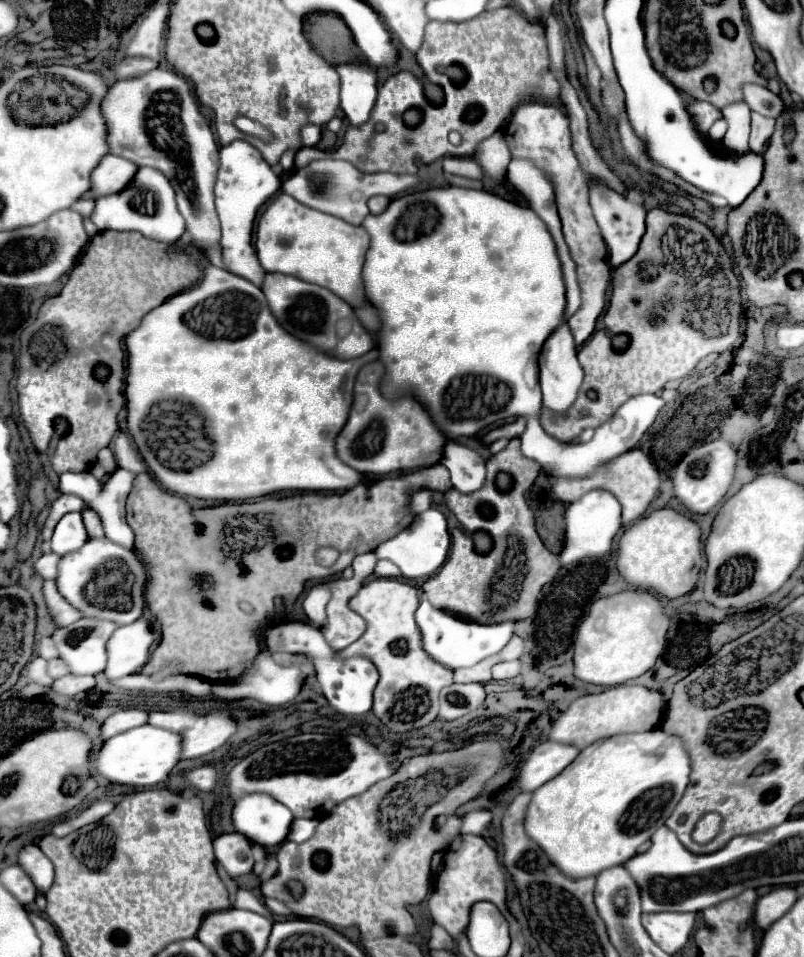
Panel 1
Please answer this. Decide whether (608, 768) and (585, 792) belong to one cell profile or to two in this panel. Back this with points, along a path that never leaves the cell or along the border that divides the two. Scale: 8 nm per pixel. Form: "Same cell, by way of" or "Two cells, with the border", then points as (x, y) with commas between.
Same cell, by way of (600, 783)

